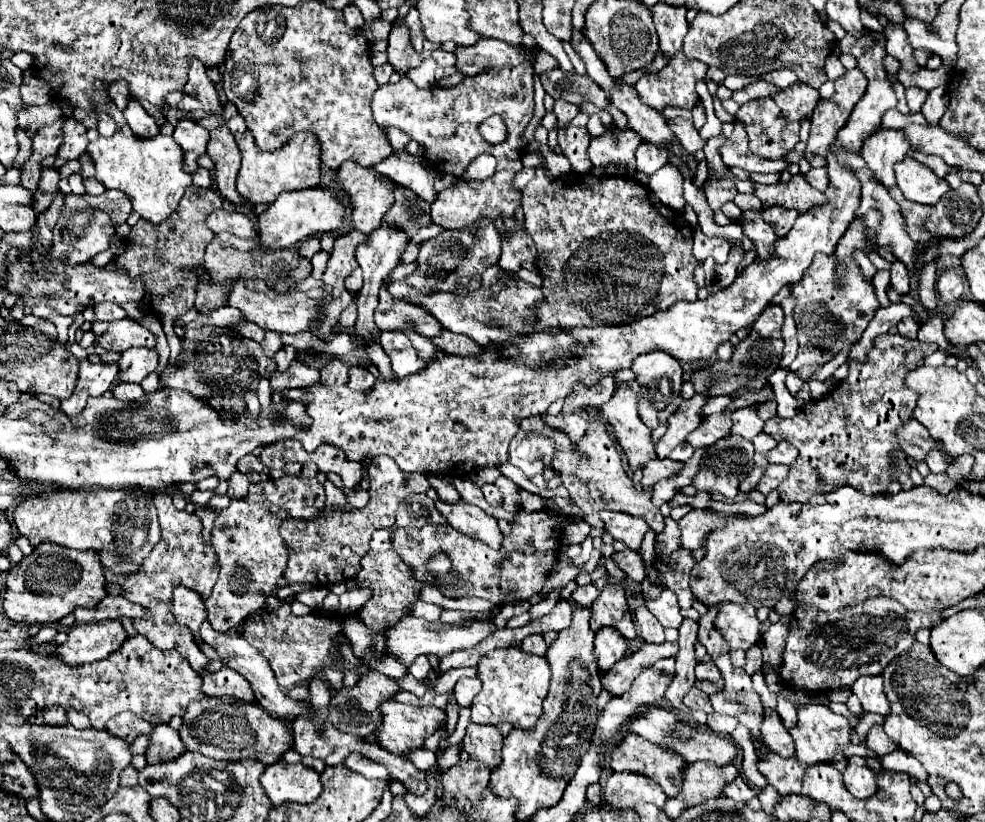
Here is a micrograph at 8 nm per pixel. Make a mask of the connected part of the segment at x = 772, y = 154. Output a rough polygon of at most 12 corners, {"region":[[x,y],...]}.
{"region":[[772,98],[742,104],[750,152],[768,160],[800,142],[800,122]]}

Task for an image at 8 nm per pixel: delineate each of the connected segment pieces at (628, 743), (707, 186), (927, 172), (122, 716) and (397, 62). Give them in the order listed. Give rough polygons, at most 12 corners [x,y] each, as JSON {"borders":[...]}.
{"borders":[[[628,734],[610,754],[614,772],[636,772],[680,794],[680,754]],[[728,178],[706,180],[708,206],[716,212],[738,194]],[[912,158],[896,164],[898,188],[910,202],[936,204],[944,178]],[[120,712],[106,724],[108,734],[134,742],[153,724],[132,712]],[[404,20],[392,24],[388,62],[396,72],[408,74],[420,66],[410,44]]]}

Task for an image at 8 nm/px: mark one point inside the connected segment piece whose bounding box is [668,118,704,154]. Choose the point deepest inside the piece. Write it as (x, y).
(684, 129)

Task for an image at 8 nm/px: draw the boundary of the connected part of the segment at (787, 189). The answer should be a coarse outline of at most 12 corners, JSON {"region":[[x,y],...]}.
{"region":[[804,176],[788,184],[754,184],[762,206],[804,214],[828,202]]}

